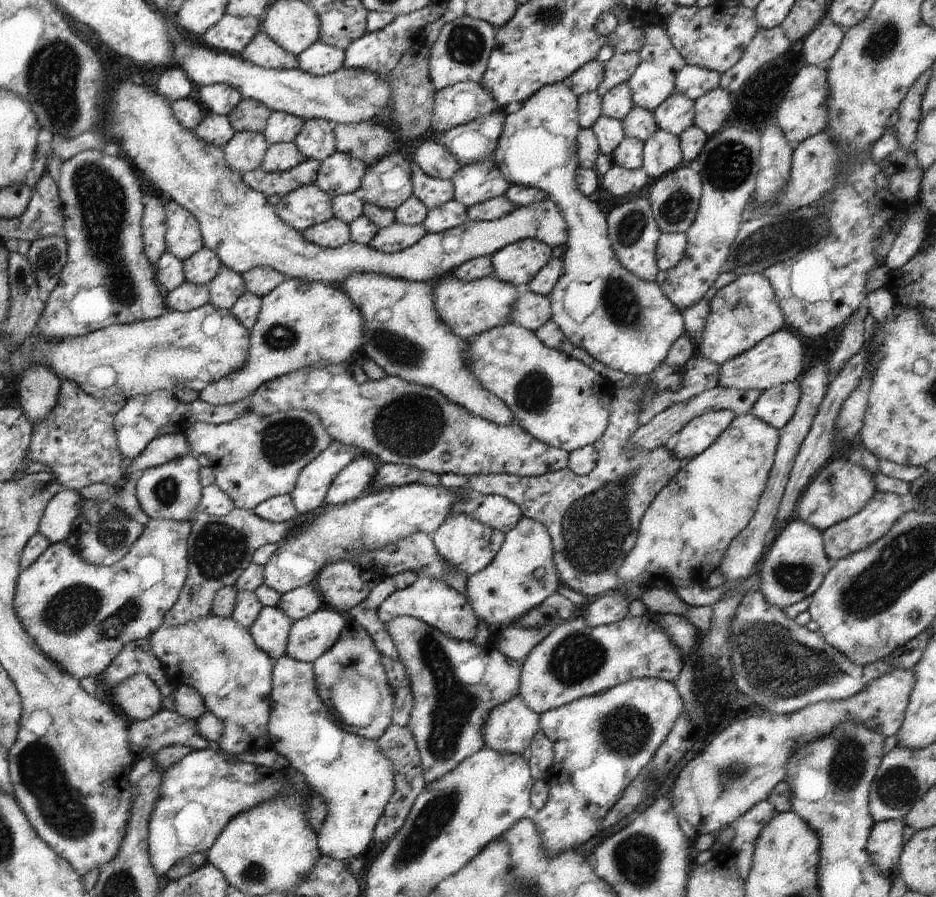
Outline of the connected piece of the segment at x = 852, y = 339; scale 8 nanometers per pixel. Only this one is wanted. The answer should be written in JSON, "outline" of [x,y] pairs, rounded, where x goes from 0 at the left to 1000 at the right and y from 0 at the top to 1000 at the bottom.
{"outline":[[[922,339],[902,359],[903,365],[900,368],[900,378],[895,389],[888,395],[885,401],[885,415],[887,415],[887,424],[895,412],[906,404],[921,387],[926,385],[923,375],[923,355],[927,350],[926,342]]]}

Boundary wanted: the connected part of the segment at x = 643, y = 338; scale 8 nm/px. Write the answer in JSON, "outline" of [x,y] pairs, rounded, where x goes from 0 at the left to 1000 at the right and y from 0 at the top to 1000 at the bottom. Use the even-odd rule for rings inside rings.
{"outline":[[[603,91],[580,96],[560,114],[559,119],[551,126],[540,125],[538,145],[535,146],[528,176],[534,194],[549,206],[538,183],[538,169],[543,165],[543,156],[553,145],[577,142],[577,207],[585,220],[596,229],[605,250],[607,250],[607,270],[603,274],[600,287],[600,308],[596,310],[592,323],[588,326],[590,357],[613,386],[624,389],[632,399],[653,411],[686,420],[701,412],[710,401],[720,381],[732,373],[730,349],[721,339],[709,330],[707,322],[700,313],[689,313],[677,308],[667,299],[658,288],[649,261],[649,241],[639,229],[624,219],[615,207],[616,149],[621,144],[618,138],[618,107]]]}

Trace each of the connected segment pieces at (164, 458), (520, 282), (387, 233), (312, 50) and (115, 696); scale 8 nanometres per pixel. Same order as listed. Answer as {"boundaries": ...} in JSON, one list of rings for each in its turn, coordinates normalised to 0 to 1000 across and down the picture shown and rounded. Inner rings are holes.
{"boundaries":[[[[196,482],[172,486],[162,491],[154,504],[141,513],[134,531],[146,532],[156,522],[177,517],[177,515],[199,508],[199,506],[203,506],[203,495]]],[[[560,266],[541,273],[525,283],[528,308],[541,317],[561,322],[581,295],[591,289],[590,278],[573,266]]],[[[421,247],[412,254],[405,255],[397,270],[392,273],[406,281],[422,282],[449,270],[455,260],[452,251],[440,252]]],[[[340,45],[317,65],[321,78],[335,85],[348,85],[368,75],[369,56],[350,51]]],[[[147,750],[118,769],[115,780],[122,783],[141,804],[154,804],[173,792],[174,776],[158,753]]]]}

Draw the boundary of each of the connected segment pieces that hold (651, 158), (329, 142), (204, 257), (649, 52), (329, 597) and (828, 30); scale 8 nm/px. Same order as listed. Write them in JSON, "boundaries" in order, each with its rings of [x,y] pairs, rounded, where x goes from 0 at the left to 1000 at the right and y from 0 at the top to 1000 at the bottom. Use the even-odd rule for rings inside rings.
{"boundaries":[[[[703,144],[687,163],[687,185],[696,203],[730,184],[724,152]]],[[[329,133],[314,159],[328,177],[344,181],[360,168],[357,139],[350,134]]],[[[216,275],[209,283],[196,290],[199,313],[212,318],[221,318],[236,302],[238,294],[226,278]]],[[[688,28],[687,35],[689,46],[688,51],[683,56],[684,71],[669,94],[671,94],[671,98],[675,103],[677,119],[683,118],[698,125],[709,111],[720,104],[720,100],[722,100],[722,84],[734,71],[733,67],[720,54],[709,31],[699,28]]],[[[360,625],[342,635],[335,651],[347,674],[370,686],[374,678],[389,671],[408,645],[406,637],[392,637],[374,625]]],[[[880,20],[859,43],[857,61],[861,72],[878,75],[882,72],[897,51],[903,32]]]]}

